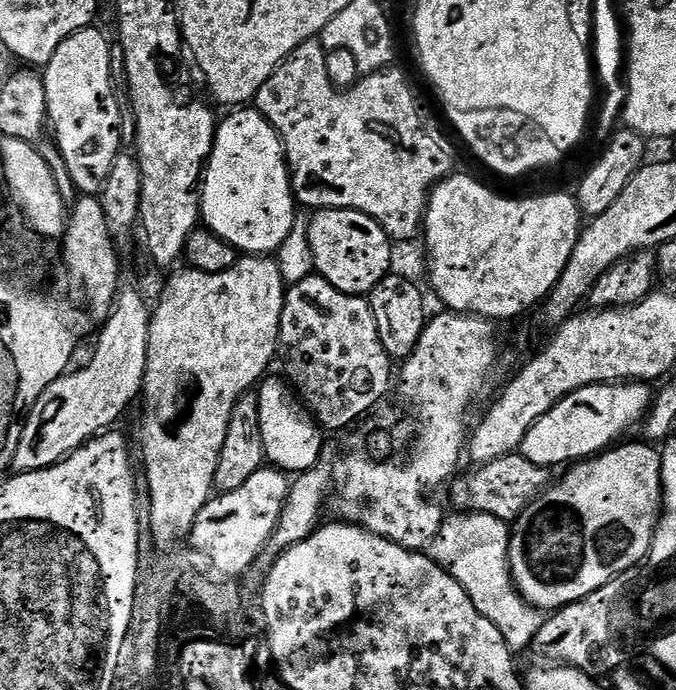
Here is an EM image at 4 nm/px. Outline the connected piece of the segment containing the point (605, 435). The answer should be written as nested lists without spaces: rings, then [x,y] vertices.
[[[617,382],[614,384],[595,384],[577,392],[571,392],[567,398],[560,400],[538,421],[526,434],[522,445],[522,455],[530,458],[538,466],[549,470],[555,469],[555,464],[567,465],[569,462],[579,462],[589,459],[613,447],[621,439],[623,432],[628,432],[632,427],[639,425],[648,415],[654,399],[654,392],[644,382]]]

